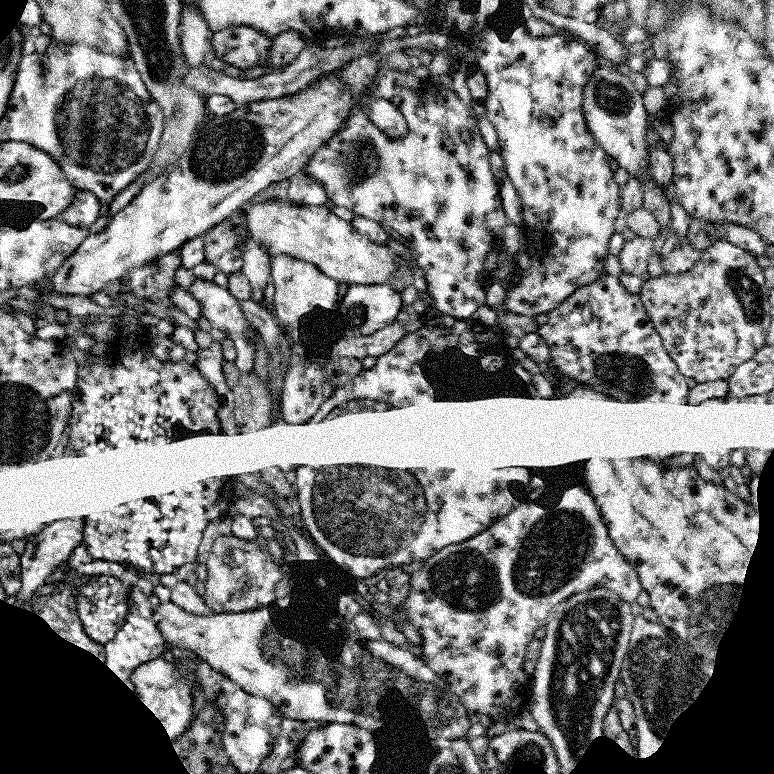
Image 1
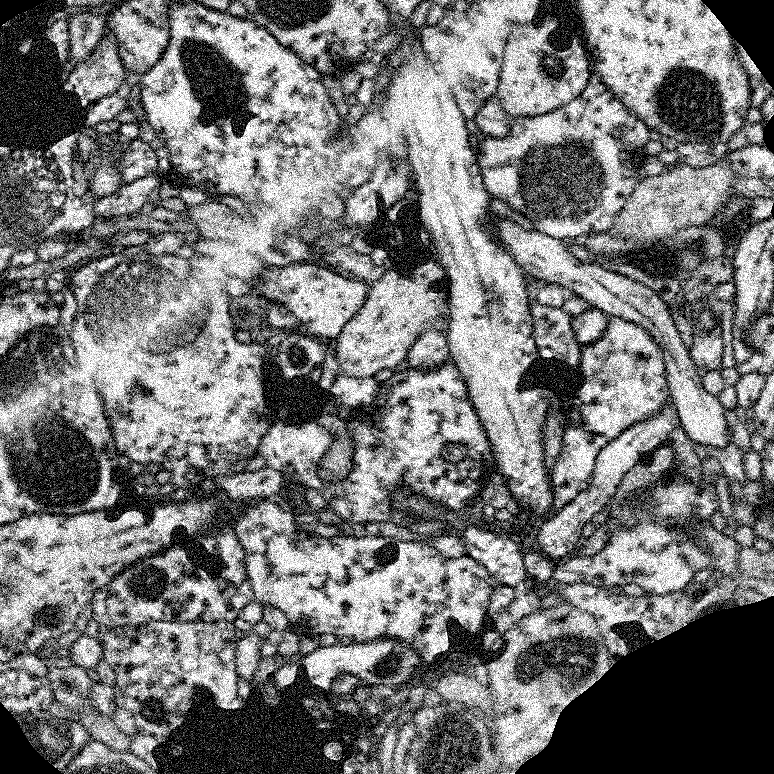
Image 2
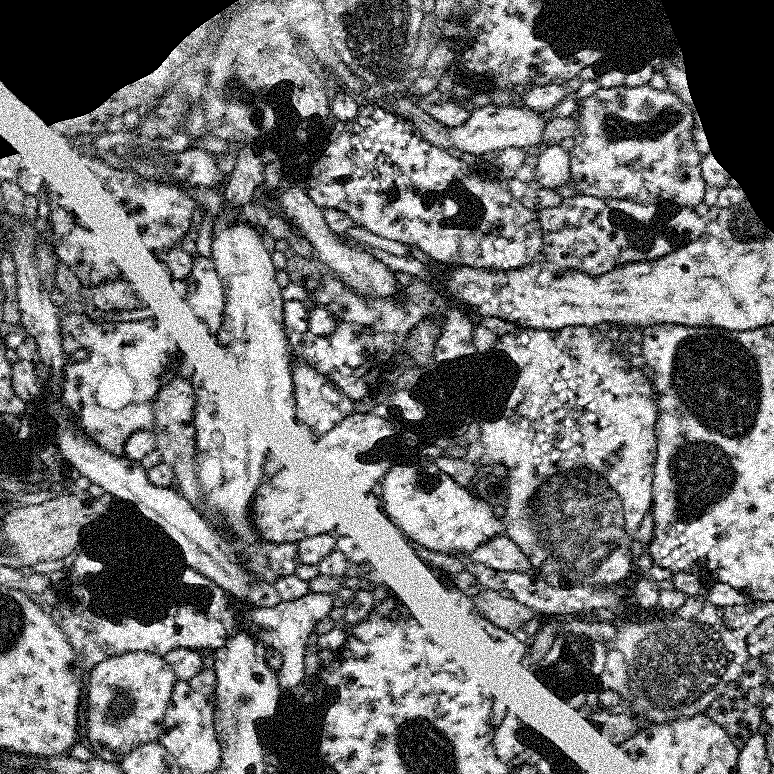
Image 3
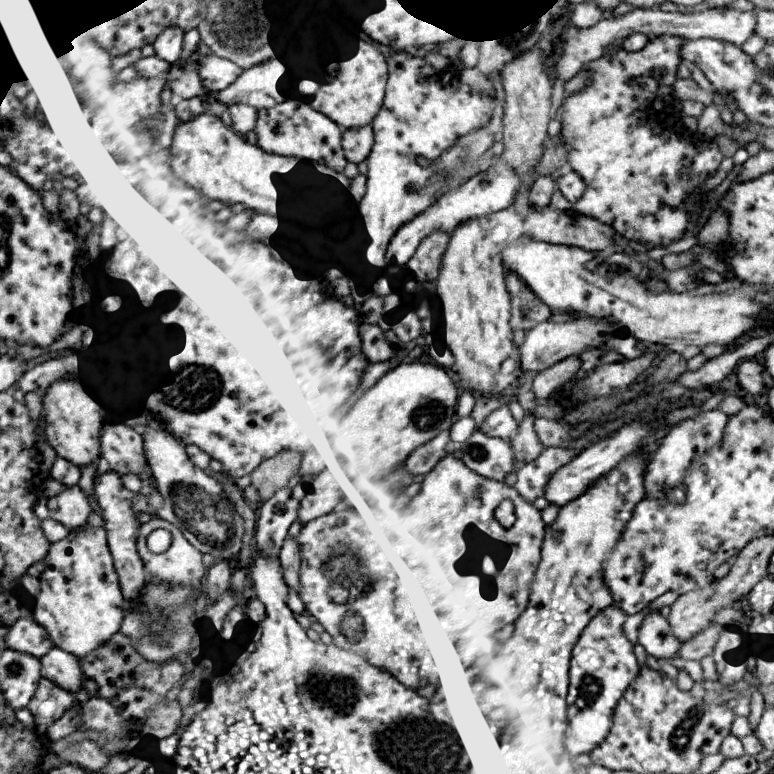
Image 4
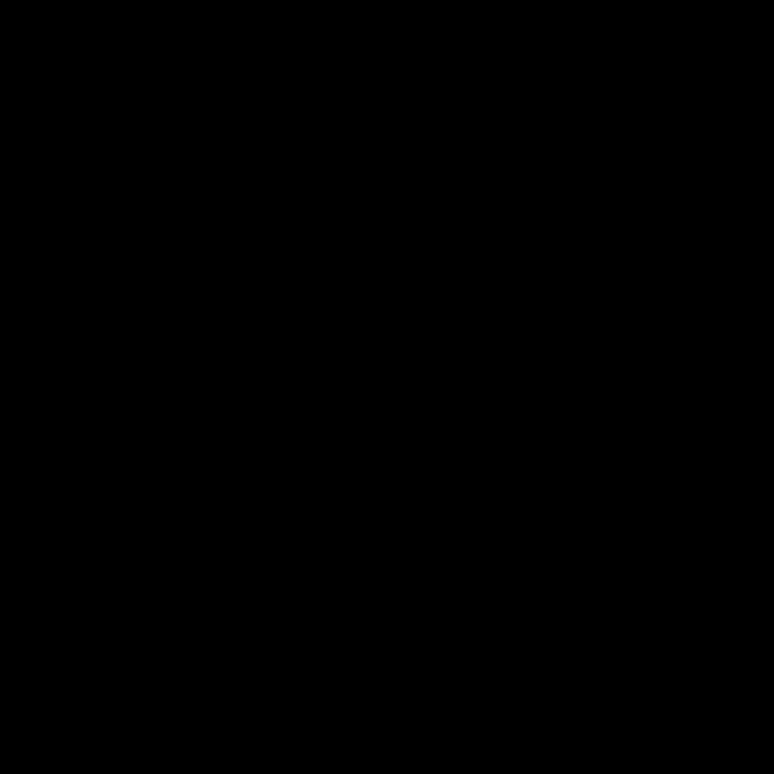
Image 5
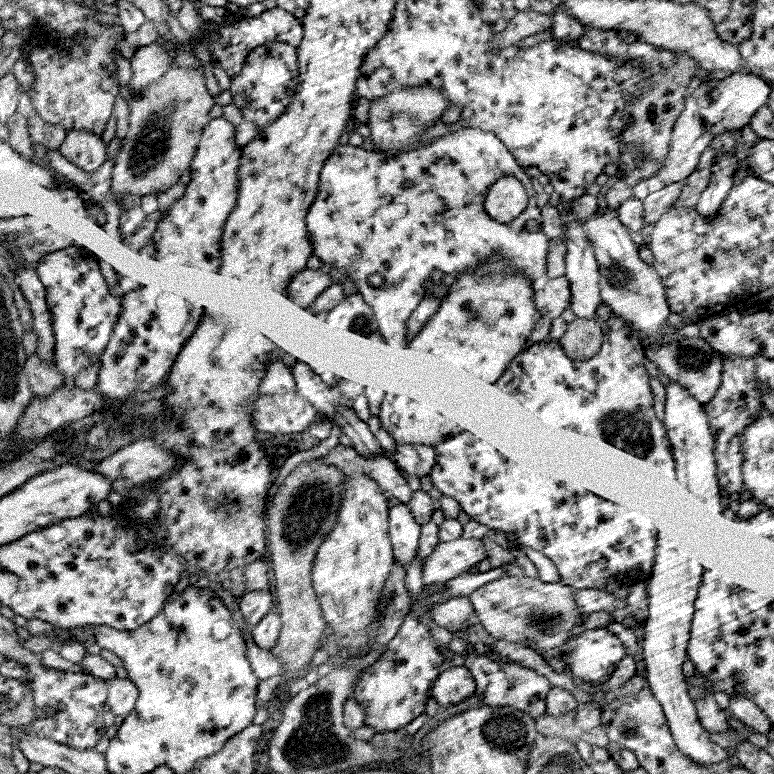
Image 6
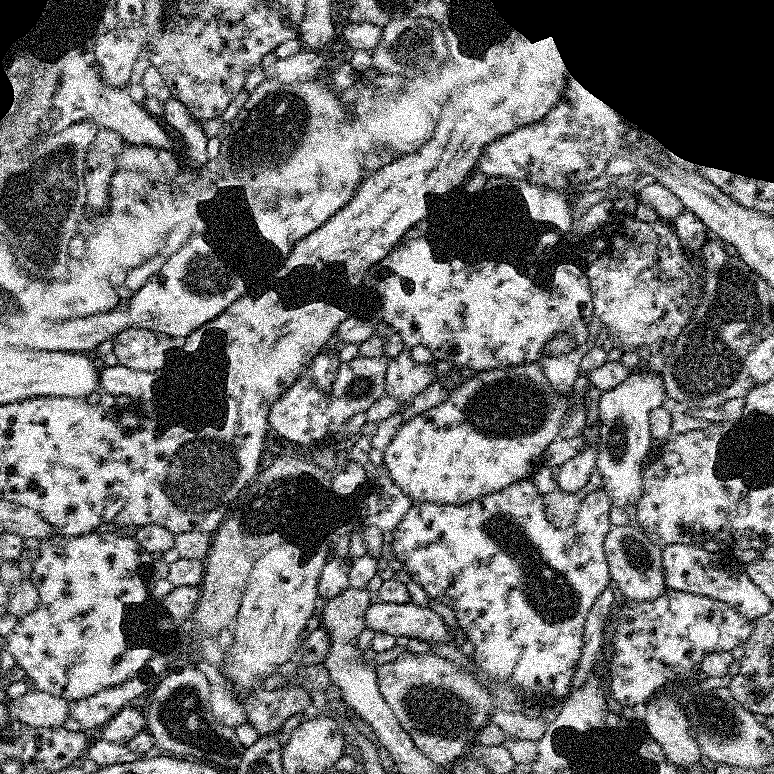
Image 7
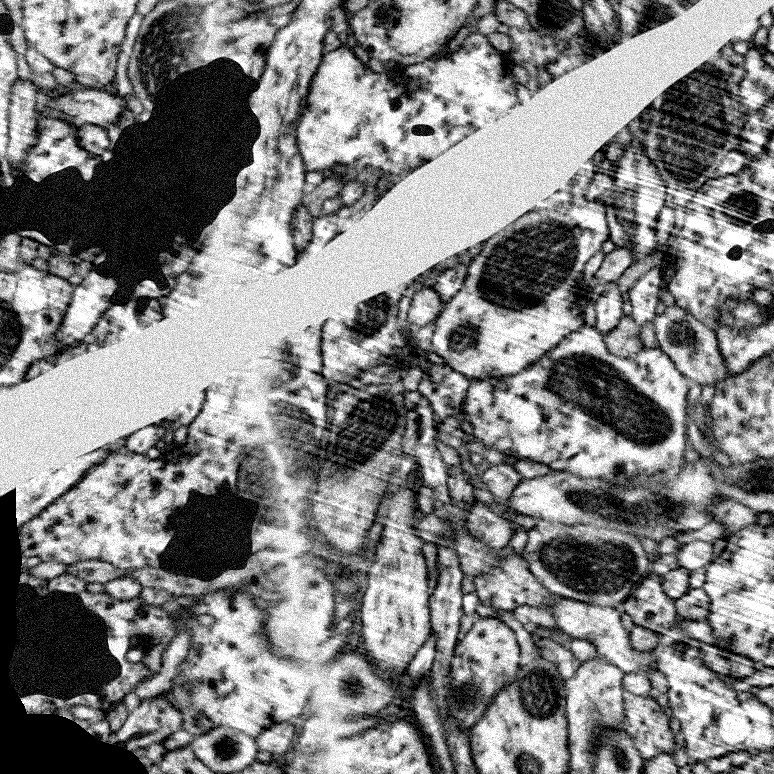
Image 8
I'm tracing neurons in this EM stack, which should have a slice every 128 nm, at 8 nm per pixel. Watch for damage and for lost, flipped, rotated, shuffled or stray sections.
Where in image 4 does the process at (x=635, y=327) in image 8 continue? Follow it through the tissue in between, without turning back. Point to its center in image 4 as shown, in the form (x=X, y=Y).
(x=275, y=471)

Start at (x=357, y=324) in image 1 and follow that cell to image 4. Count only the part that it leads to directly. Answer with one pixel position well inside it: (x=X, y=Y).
(x=491, y=457)

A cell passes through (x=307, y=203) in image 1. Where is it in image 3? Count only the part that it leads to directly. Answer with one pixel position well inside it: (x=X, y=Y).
(x=320, y=417)

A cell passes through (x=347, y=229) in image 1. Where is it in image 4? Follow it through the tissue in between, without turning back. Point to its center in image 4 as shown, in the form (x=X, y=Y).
(x=473, y=319)

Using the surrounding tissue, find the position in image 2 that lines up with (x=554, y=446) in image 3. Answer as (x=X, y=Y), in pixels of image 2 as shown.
(x=194, y=368)

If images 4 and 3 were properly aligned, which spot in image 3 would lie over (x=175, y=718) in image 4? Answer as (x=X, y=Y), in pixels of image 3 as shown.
(x=771, y=622)

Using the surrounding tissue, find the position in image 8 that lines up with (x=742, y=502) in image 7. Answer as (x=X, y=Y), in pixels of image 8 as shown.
(x=772, y=244)

